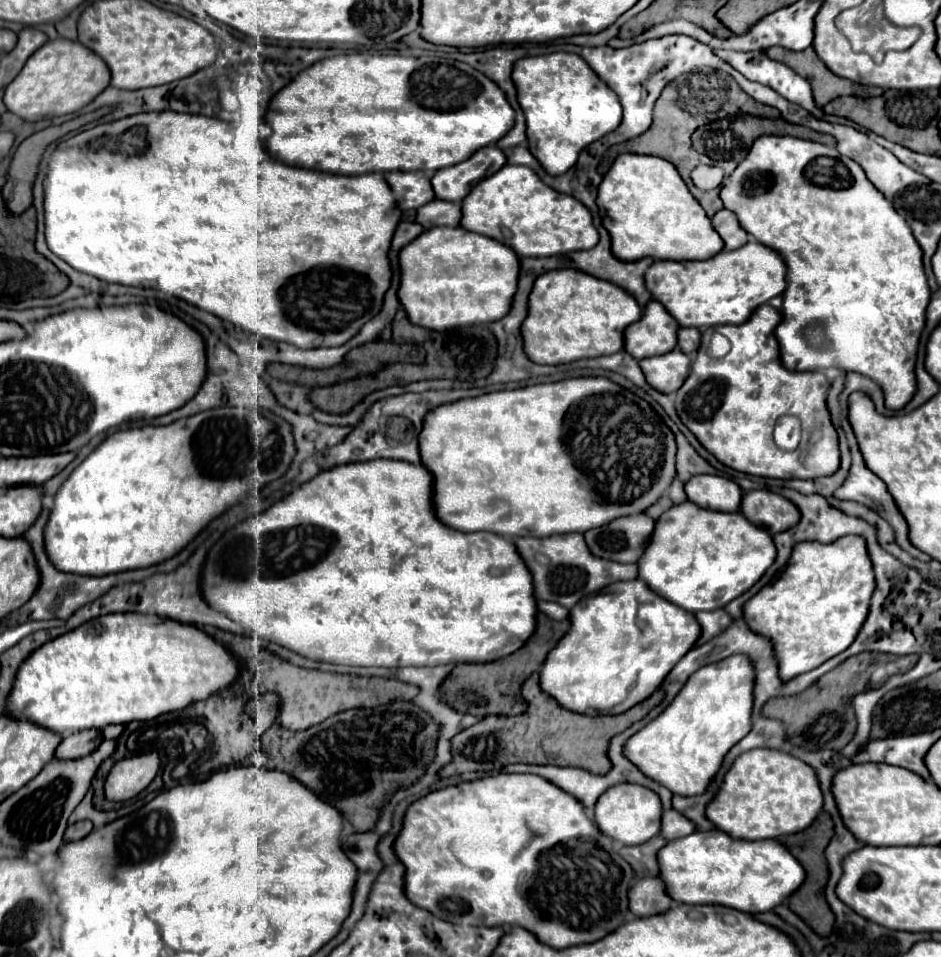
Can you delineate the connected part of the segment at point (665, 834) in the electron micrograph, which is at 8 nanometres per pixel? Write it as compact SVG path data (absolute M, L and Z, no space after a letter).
M667 810L663 812L663 818L661 818L661 832L659 836L663 840L675 840L675 838L683 838L683 836L689 836L691 832L695 830L695 824L691 820L687 820L685 816L681 816L679 812L675 810Z

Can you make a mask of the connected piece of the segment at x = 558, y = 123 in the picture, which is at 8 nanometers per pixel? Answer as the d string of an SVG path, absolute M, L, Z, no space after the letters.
M555 52L521 58L513 66L513 84L517 86L517 102L527 120L529 152L549 176L565 174L587 144L613 132L621 122L617 94L577 54Z

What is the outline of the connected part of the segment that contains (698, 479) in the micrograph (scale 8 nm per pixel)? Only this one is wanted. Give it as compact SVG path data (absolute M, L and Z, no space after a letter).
M709 474L689 478L689 482L685 482L685 494L693 504L721 512L731 512L735 508L739 510L743 498L743 490L733 480Z

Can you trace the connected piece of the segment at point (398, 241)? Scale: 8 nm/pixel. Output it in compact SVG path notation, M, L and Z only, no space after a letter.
M399 222L397 230L395 230L395 236L391 240L391 250L399 252L405 244L415 240L421 232L423 232L423 228L417 222Z

